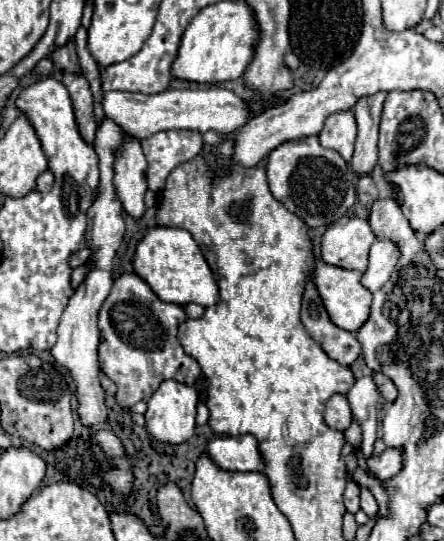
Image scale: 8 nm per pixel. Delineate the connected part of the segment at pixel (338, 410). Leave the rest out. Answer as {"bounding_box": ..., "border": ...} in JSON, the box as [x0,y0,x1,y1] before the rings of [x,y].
{"bounding_box":[324,394,352,430],"border":[[[334,394],[326,402],[324,420],[334,430],[346,430],[350,426],[350,422],[352,422],[352,410],[350,410],[348,398],[344,394]]]}

